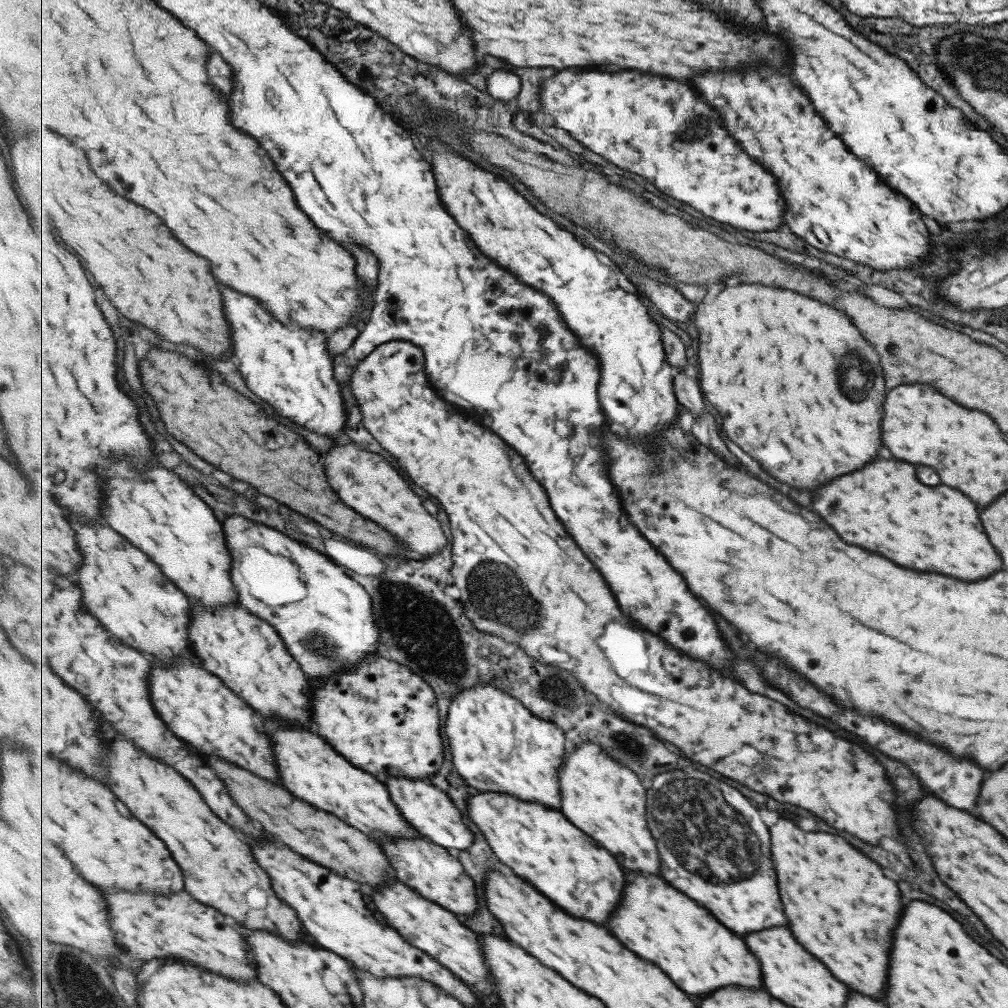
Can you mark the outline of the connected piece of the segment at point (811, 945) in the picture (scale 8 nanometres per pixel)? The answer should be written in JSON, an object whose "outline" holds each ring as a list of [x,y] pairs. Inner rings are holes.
{"outline":[[[781,818],[771,828],[771,838],[783,904],[799,944],[813,956],[819,956],[849,988],[881,998],[889,936],[901,910],[895,882],[885,878],[873,860],[839,836],[801,832],[793,820]]]}

